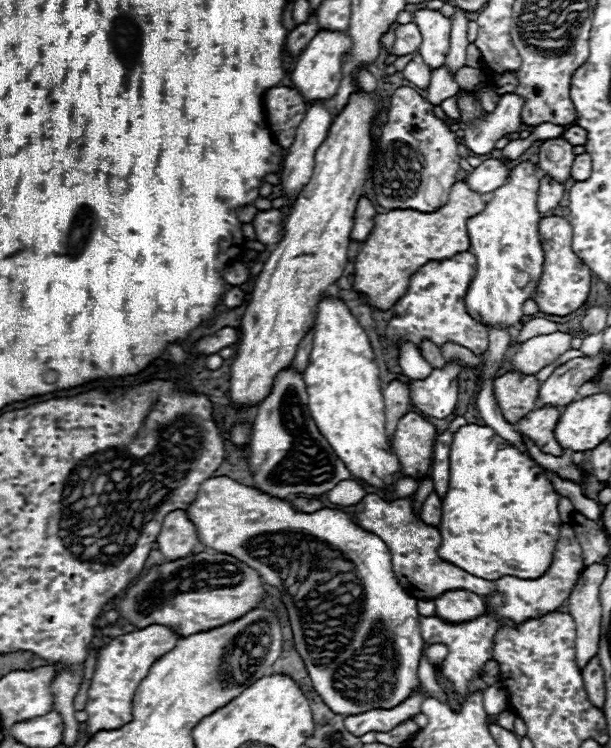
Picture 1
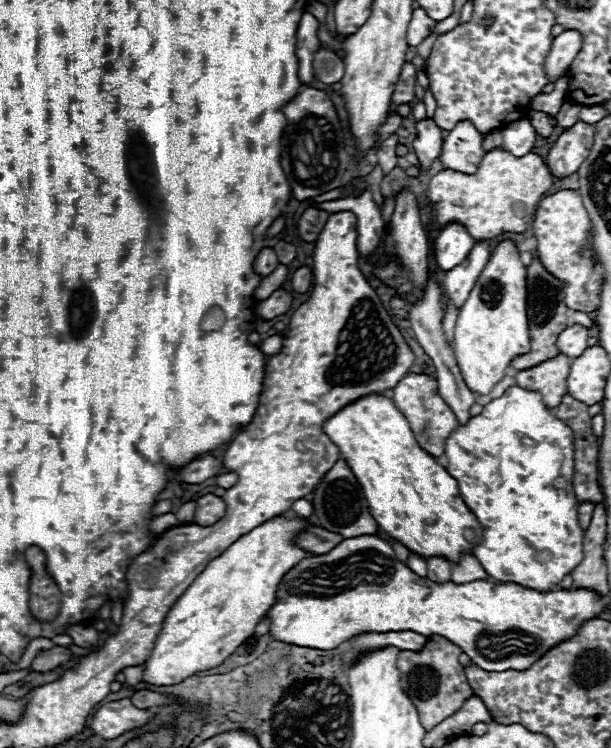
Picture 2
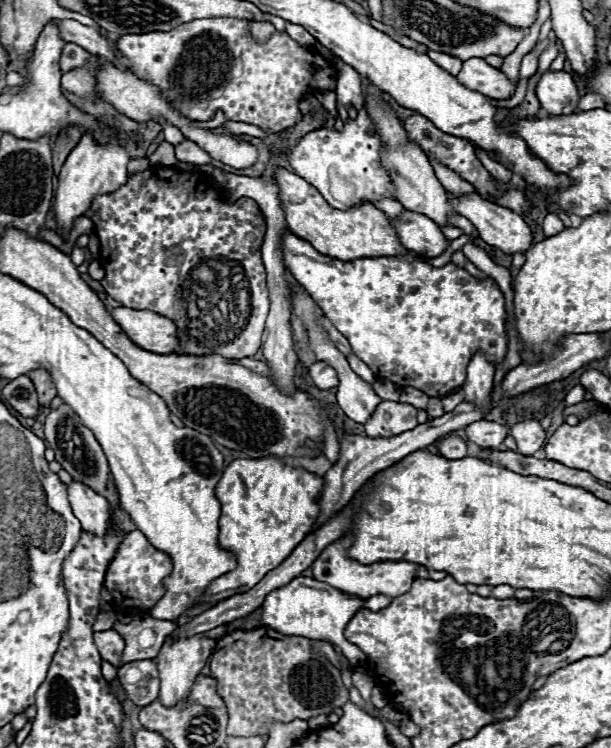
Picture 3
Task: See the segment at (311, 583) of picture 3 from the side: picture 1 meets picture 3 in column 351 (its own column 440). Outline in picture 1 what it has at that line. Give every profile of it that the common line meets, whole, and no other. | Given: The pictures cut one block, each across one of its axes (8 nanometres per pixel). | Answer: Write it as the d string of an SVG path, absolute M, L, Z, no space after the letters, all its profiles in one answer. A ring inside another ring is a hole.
M450 590L434 598L436 616L450 624L462 624L474 620L486 612L482 598L470 590ZM432 644L428 650L426 650L426 656L432 664L440 664L448 654L446 646L444 644Z

